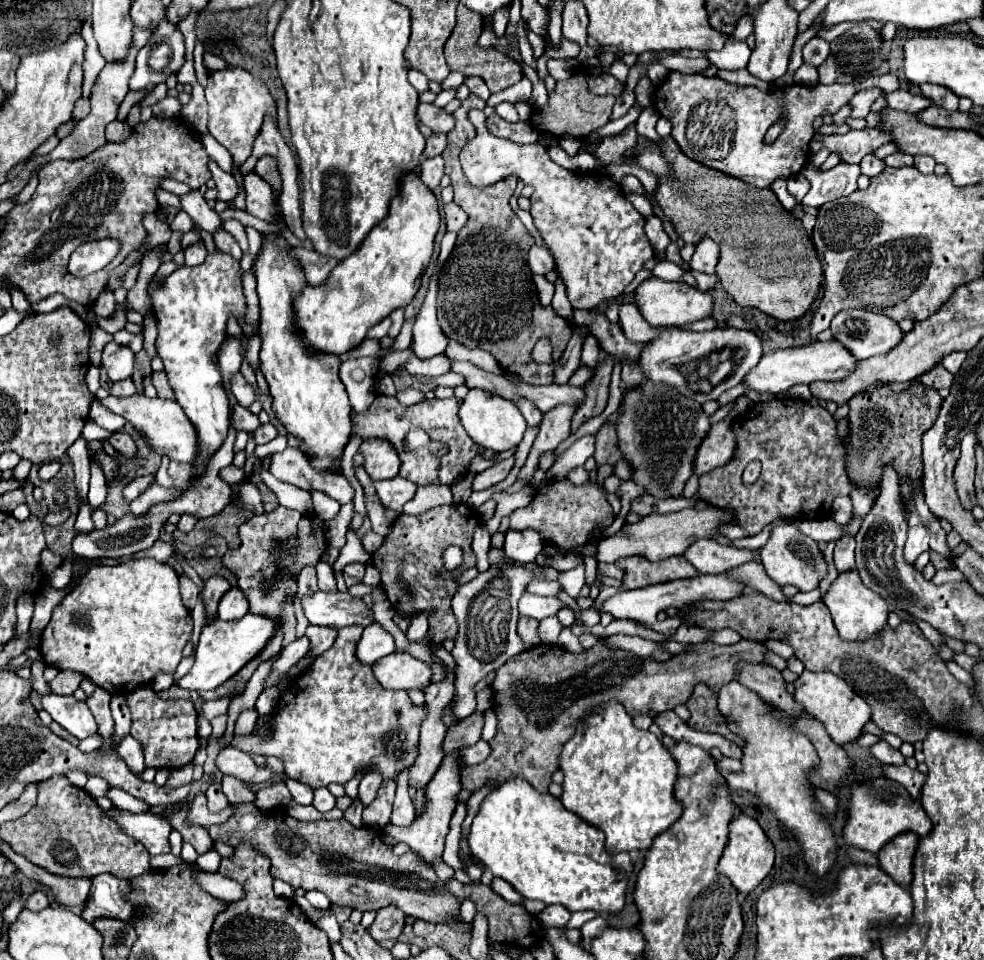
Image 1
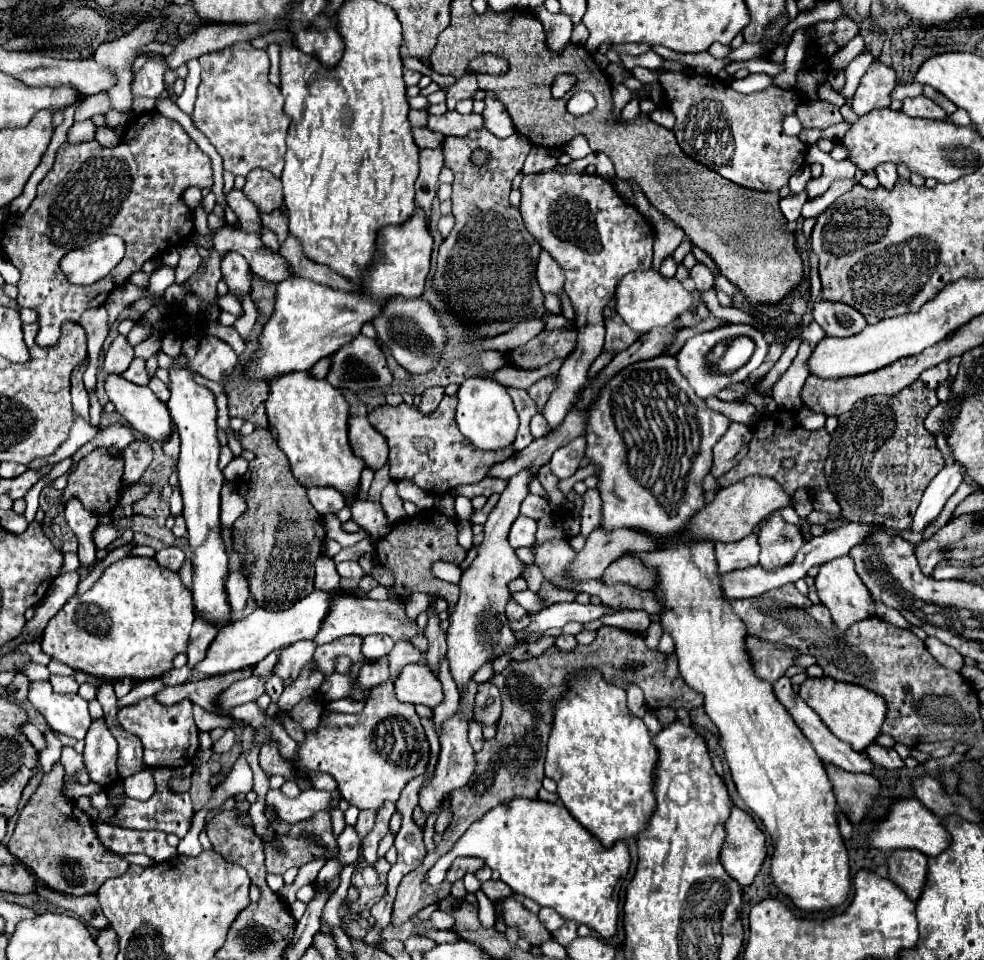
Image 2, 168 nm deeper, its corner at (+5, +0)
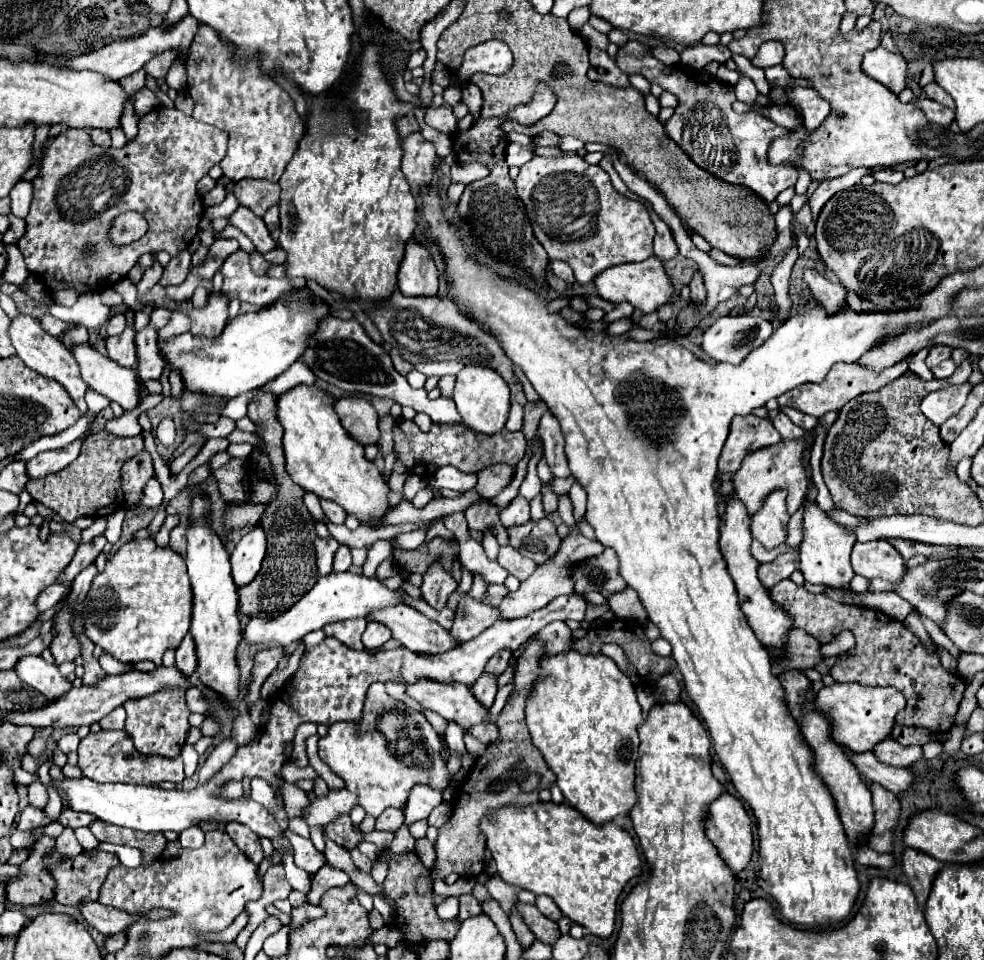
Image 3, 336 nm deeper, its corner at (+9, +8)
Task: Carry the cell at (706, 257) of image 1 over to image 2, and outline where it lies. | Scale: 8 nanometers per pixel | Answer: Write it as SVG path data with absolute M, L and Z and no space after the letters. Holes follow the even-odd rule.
M697 262L691 270L689 276L695 280L697 290L707 290L713 286L713 272L709 270L709 266L705 262Z

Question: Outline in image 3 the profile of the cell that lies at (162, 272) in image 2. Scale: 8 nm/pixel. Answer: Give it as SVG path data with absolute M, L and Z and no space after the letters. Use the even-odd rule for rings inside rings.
M85 292L79 296L75 306L65 308L65 306L51 306L49 312L65 322L81 322L87 324L89 332L97 332L99 326L108 320L109 308L101 302L99 292Z

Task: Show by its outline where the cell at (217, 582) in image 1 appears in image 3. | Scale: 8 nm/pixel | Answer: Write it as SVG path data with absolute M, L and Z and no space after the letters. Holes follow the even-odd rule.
M187 634L185 636L185 640L181 642L181 646L177 648L177 664L175 664L175 668L179 670L179 672L183 672L187 678L195 672L195 668L197 668L197 656L195 656L195 644L193 644L193 640L191 640L191 636Z

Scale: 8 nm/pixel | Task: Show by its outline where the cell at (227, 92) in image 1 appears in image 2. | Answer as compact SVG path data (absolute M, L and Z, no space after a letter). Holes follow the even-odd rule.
M237 42L221 52L203 54L199 62L201 84L191 118L221 154L223 168L235 176L247 176L253 168L263 168L279 178L289 128L289 118L283 112L283 94L275 86L279 84L279 44L269 44L265 52L253 48L249 42Z

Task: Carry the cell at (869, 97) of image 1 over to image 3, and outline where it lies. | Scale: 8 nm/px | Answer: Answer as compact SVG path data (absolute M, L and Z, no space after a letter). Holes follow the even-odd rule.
M883 46L867 52L861 64L867 76L873 76L881 84L885 84L891 92L899 94L907 88L907 62L901 54L893 54Z

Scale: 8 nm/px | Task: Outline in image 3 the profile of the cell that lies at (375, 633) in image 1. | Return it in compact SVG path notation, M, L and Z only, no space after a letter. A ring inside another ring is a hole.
M369 622L367 630L363 632L363 646L365 648L381 648L387 640L391 640L391 632L381 622Z

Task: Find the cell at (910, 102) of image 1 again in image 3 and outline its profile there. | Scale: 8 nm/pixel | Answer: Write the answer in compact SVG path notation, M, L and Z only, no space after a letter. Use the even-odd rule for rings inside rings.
M925 96L919 98L917 106L923 108L925 116L927 116L933 124L939 124L939 126L943 126L943 128L949 128L949 126L955 122L955 112L953 112L953 110L949 110L949 108L941 106L941 104L937 104L937 102L925 98Z

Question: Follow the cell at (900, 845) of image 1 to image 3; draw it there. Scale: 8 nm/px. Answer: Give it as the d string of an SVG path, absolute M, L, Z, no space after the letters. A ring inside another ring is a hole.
M907 848L903 852L901 864L903 864L903 872L907 876L907 882L917 896L917 904L921 908L925 908L925 902L933 888L933 880L939 874L939 870L943 868L943 864L939 860L935 860L933 856L925 854L921 850L913 850L913 848Z

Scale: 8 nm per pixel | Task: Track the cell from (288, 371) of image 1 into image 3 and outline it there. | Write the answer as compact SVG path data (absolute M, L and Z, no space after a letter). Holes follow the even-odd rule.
M295 386L293 390L285 392L277 400L277 412L279 412L279 422L285 428L283 434L283 448L285 448L285 458L287 458L287 472L295 484L299 484L303 490L315 492L319 498L333 500L339 506L345 508L347 514L353 514L359 522L375 524L379 522L389 510L389 484L383 472L365 458L363 446L353 440L347 430L341 426L337 412L333 412L333 402L335 398L315 386Z

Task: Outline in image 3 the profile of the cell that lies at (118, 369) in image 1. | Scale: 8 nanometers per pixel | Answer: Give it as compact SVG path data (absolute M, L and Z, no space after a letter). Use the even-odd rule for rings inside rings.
M127 326L123 334L107 338L107 354L109 354L109 358L115 360L119 366L133 368L137 364L134 340L135 331L131 326Z

